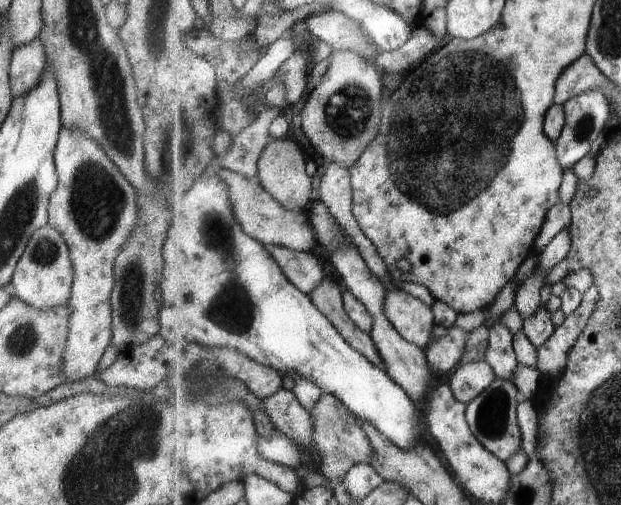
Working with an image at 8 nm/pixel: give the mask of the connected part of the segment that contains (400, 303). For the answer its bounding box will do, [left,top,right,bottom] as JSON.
[387,288,436,350]

